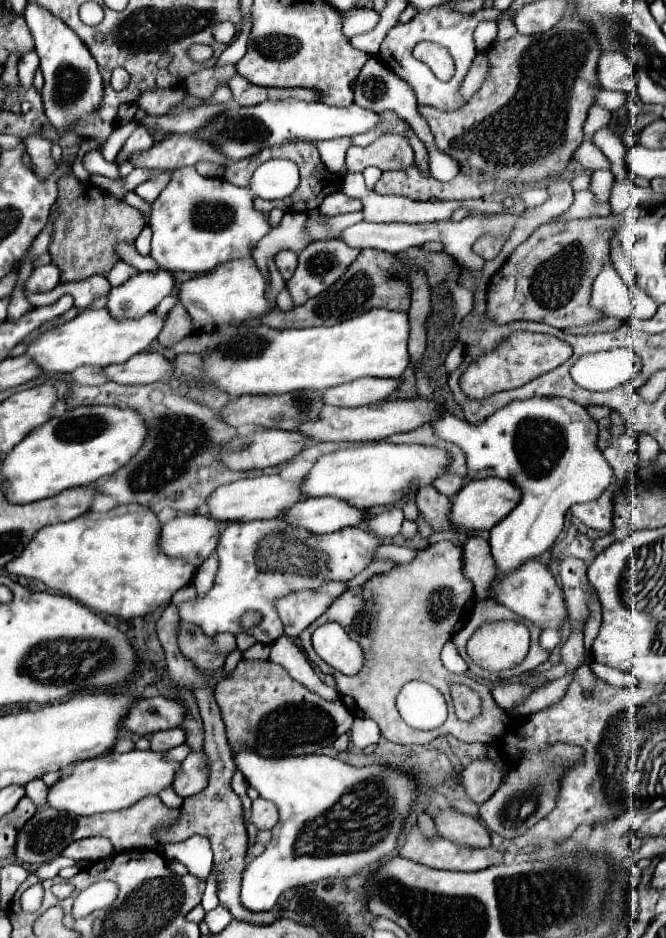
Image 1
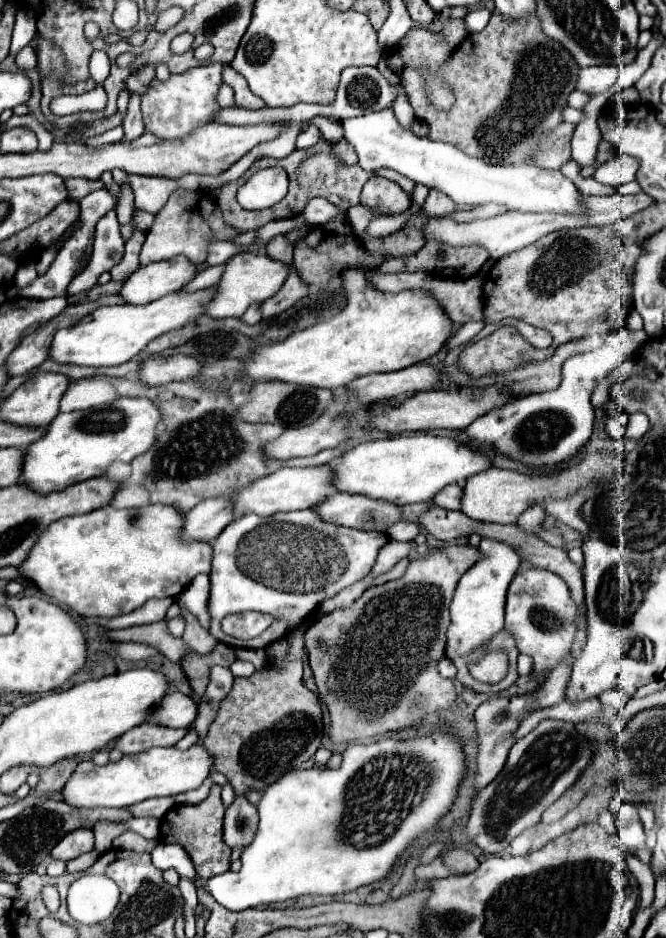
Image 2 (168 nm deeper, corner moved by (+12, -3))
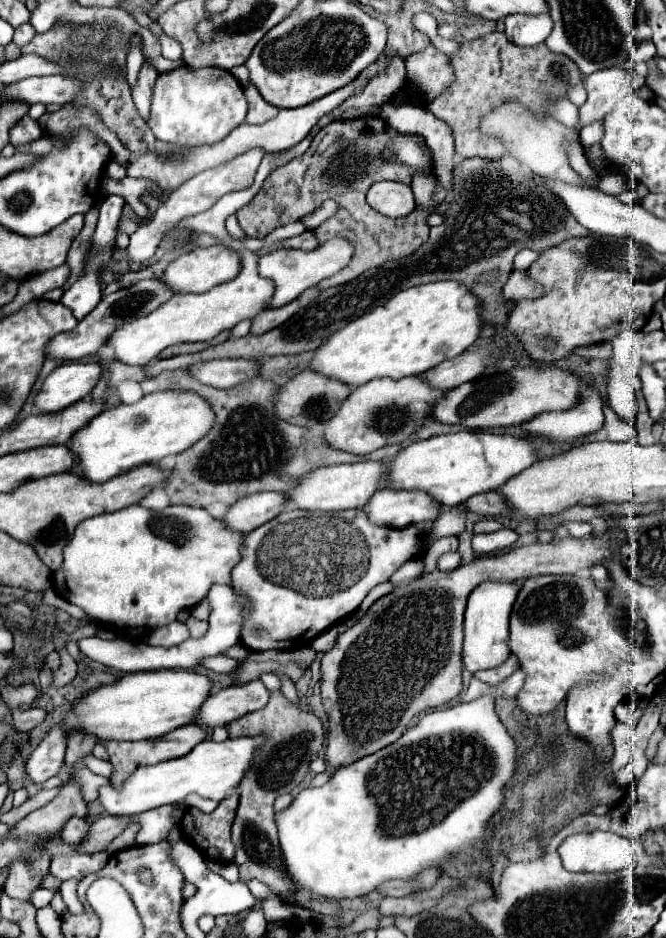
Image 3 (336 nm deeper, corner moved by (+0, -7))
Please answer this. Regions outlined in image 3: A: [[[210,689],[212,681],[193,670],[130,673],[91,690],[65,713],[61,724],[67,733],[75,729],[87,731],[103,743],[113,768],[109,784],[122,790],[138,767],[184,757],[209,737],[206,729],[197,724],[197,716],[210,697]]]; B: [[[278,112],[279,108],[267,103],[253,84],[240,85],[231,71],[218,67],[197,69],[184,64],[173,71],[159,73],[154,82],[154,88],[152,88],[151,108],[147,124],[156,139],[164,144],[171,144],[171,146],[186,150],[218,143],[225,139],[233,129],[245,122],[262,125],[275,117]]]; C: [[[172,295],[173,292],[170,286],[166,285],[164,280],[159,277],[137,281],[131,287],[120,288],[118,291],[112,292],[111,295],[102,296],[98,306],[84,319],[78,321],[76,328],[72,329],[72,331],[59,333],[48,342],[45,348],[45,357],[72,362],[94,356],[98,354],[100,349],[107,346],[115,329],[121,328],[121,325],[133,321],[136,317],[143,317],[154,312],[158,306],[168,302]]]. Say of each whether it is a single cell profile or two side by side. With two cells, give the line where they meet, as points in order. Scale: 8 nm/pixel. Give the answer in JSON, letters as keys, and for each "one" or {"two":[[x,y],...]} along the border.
{"A":{"two":[[196,722],[181,724],[155,738],[140,740],[108,739],[102,742]]},"B":{"two":[[243,86],[242,92],[247,103],[246,121]]},"C":"one"}

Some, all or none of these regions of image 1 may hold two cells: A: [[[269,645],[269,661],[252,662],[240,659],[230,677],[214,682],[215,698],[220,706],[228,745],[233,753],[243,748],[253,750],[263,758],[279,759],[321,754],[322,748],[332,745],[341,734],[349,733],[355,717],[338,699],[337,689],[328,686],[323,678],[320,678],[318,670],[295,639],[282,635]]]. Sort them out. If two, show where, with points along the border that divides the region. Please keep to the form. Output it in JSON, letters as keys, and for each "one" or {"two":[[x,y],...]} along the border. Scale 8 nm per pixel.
{"A":{"two":[[269,661],[277,663],[293,679],[314,693],[327,699],[337,699]]}}

